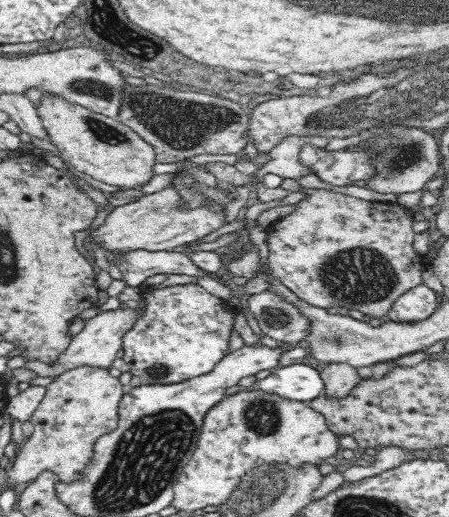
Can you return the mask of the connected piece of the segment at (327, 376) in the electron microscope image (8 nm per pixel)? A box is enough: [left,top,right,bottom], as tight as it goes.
[320,364,361,398]

